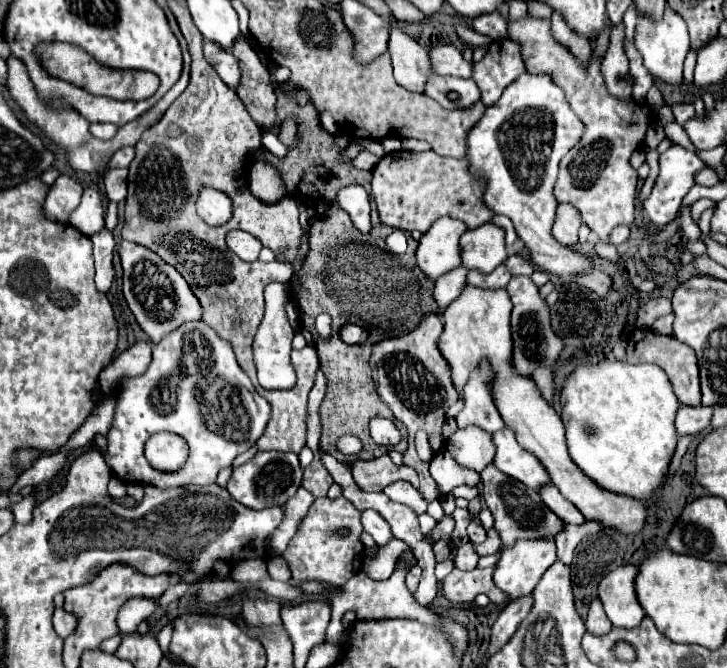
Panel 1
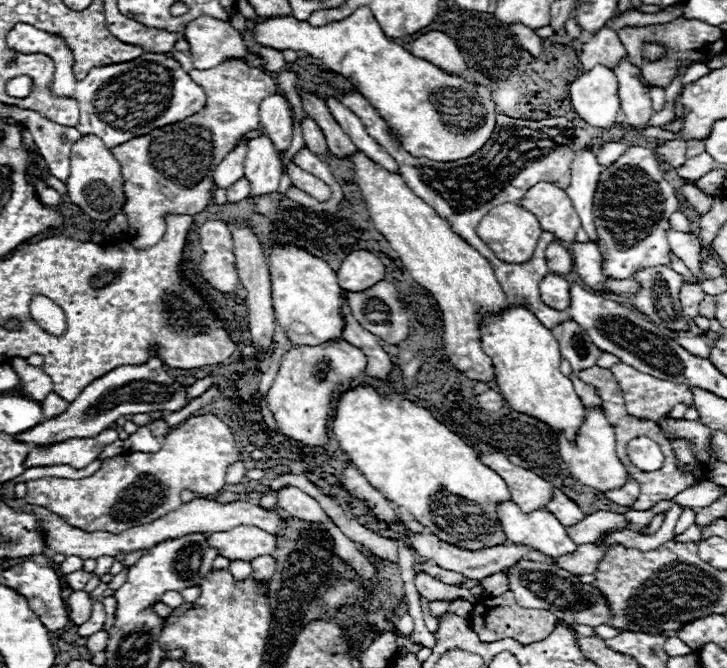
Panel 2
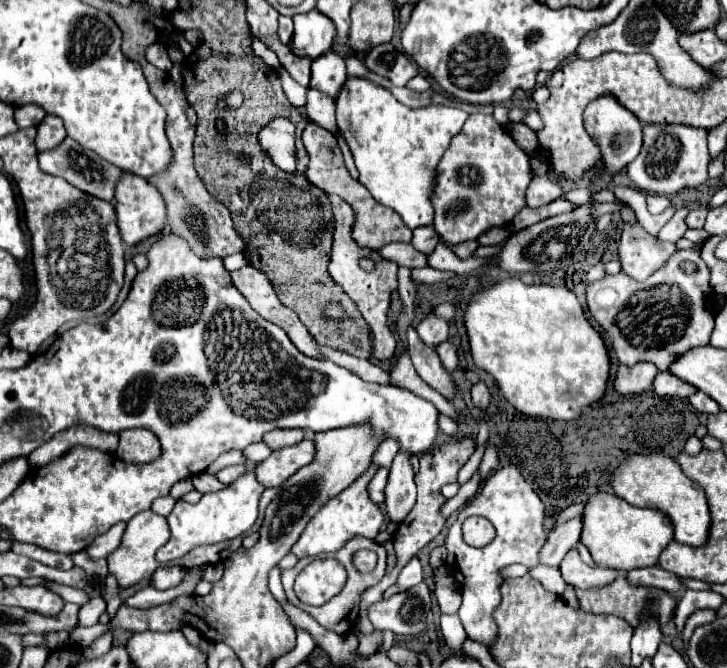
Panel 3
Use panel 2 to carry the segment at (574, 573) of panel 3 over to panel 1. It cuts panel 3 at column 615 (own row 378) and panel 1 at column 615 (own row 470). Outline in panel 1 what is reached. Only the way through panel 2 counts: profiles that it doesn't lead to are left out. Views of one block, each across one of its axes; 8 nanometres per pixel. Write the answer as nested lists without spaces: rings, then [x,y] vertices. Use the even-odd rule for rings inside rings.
[[[620,566],[602,578],[598,586],[598,598],[604,604],[608,620],[618,628],[638,628],[646,616],[634,590],[638,576],[636,566]]]

